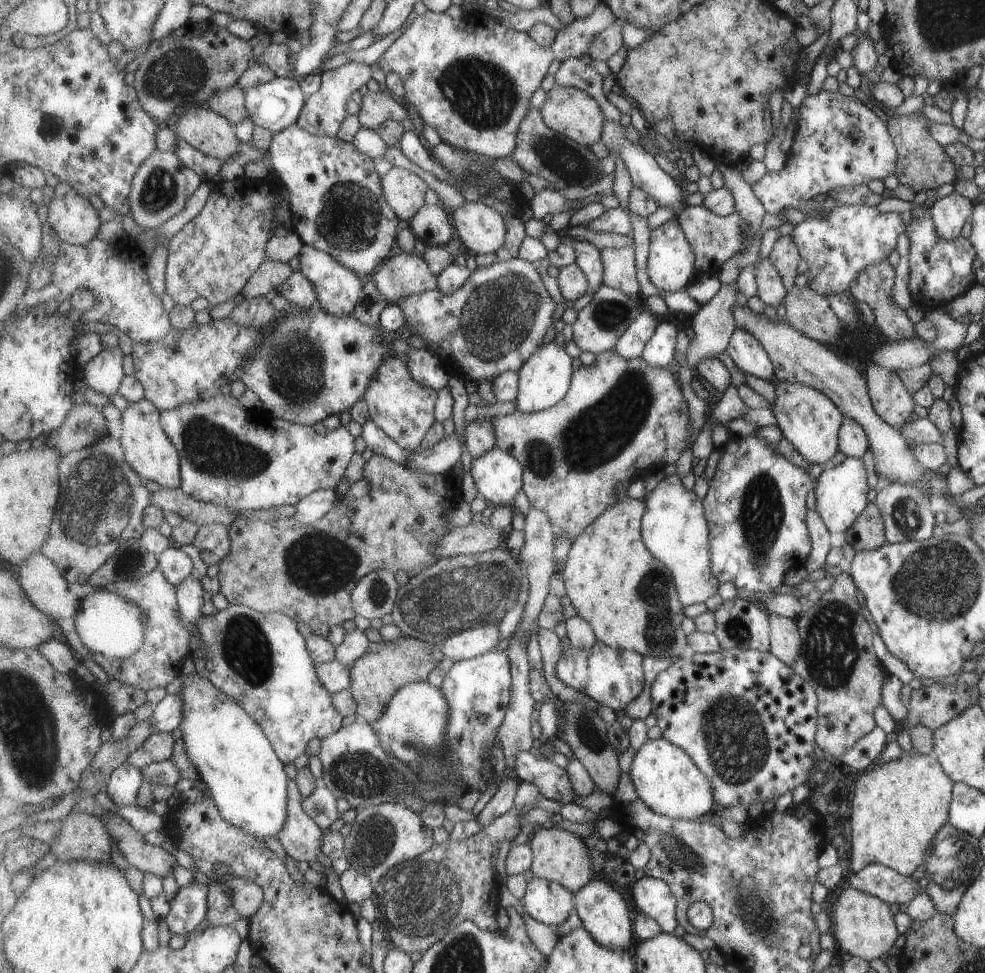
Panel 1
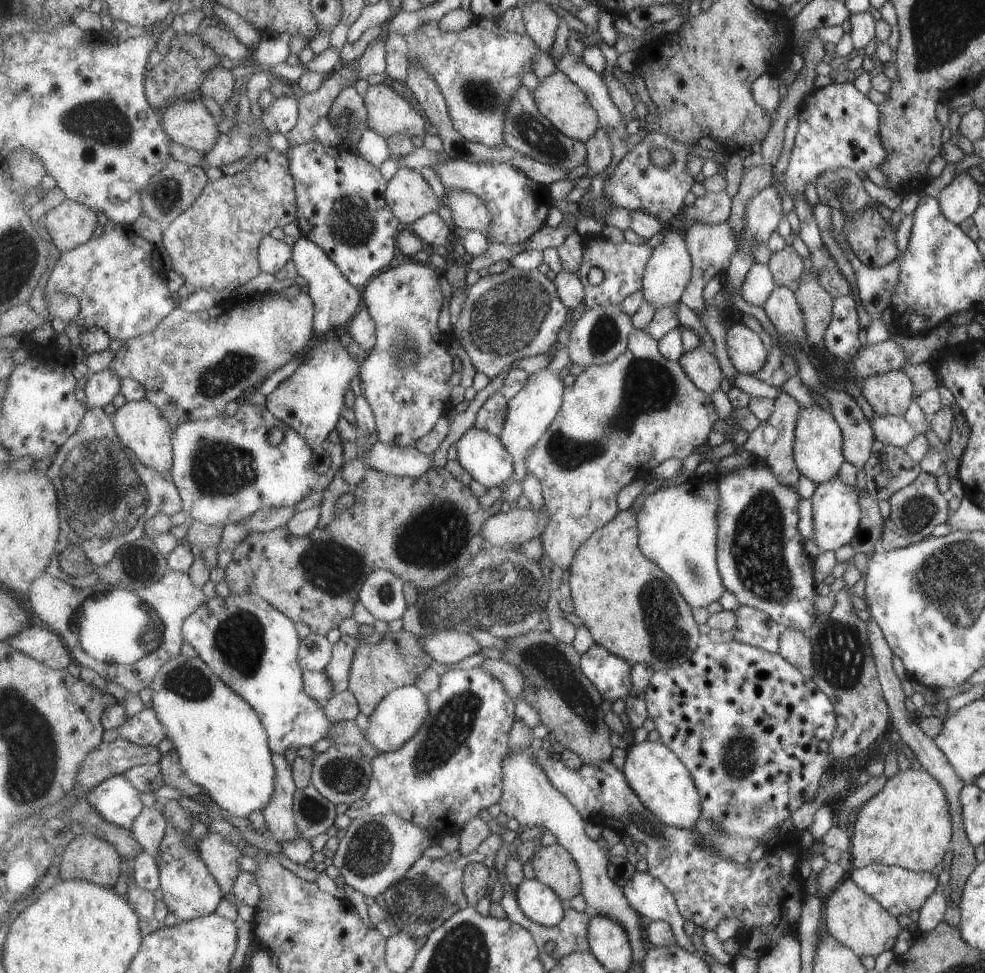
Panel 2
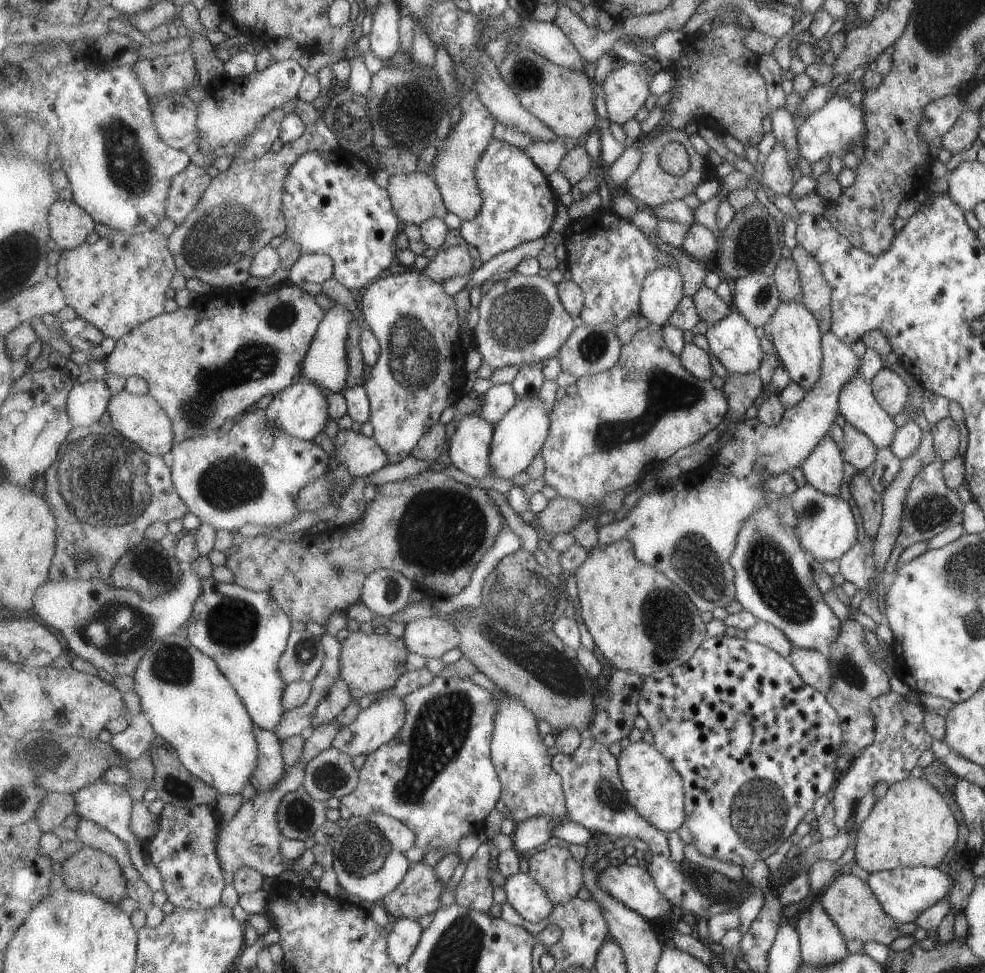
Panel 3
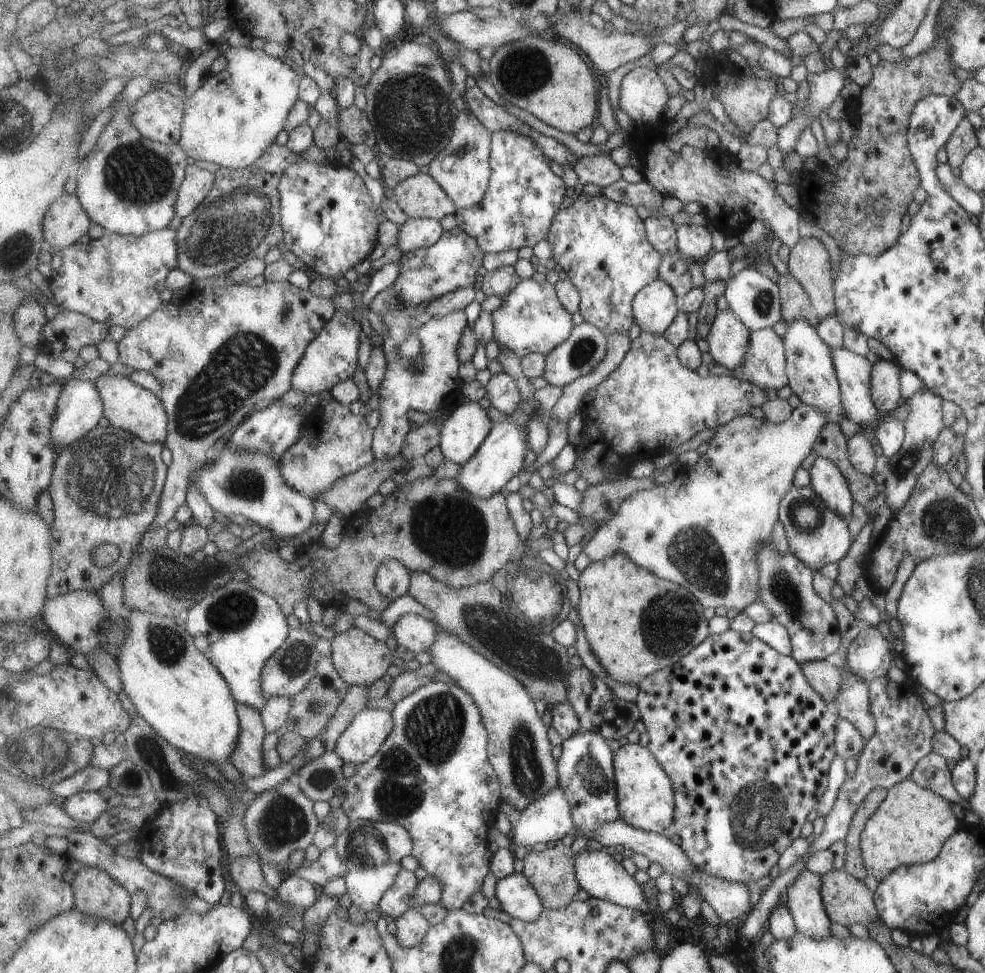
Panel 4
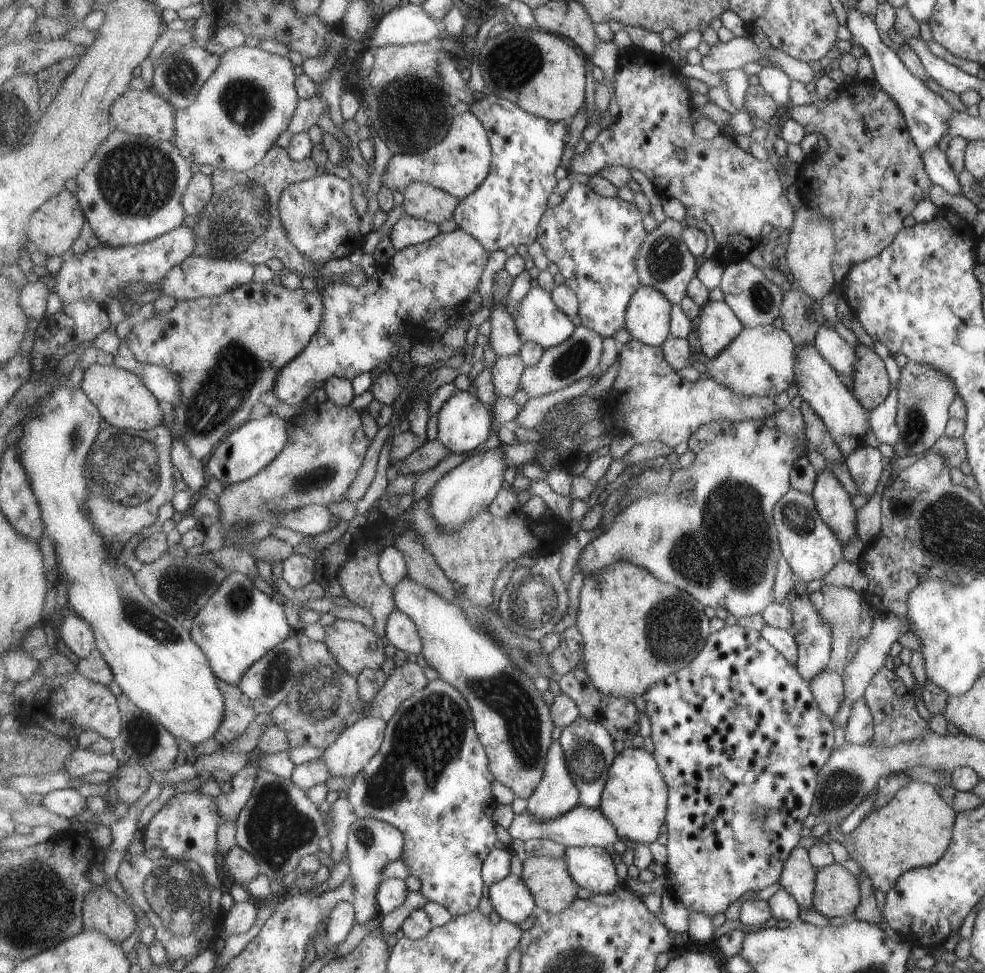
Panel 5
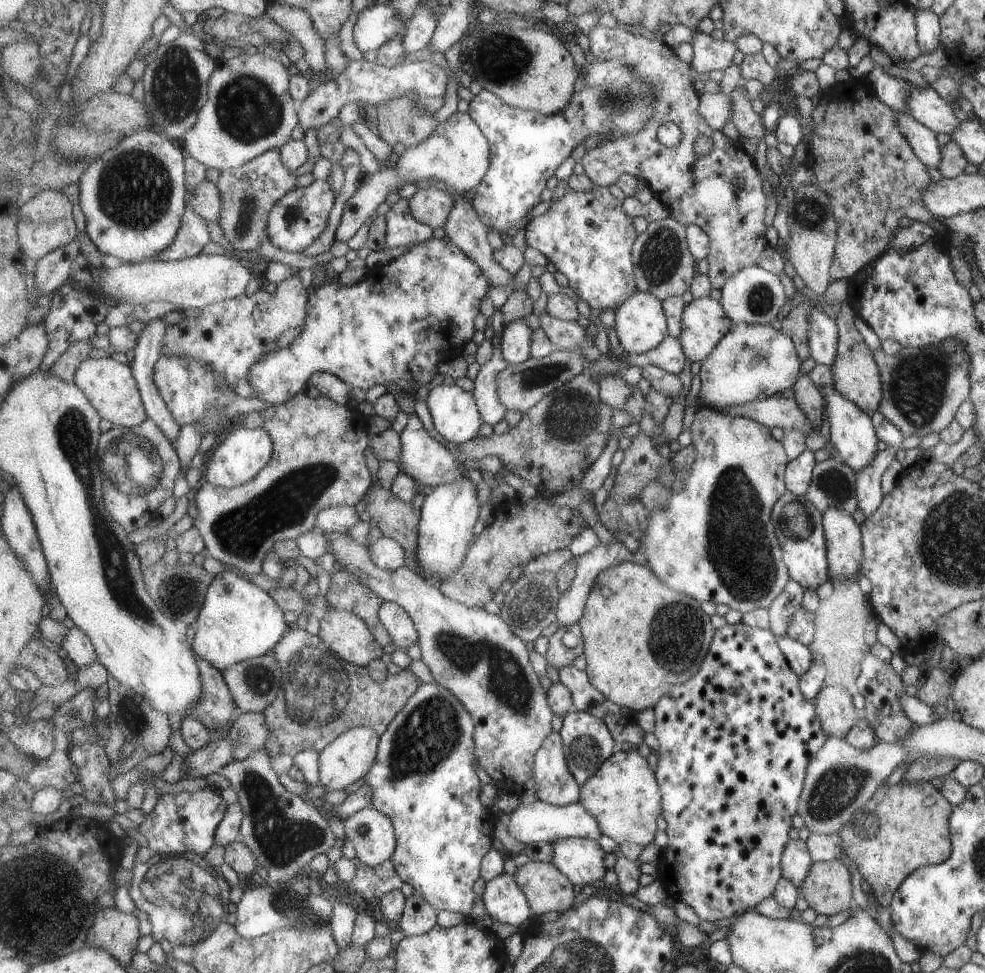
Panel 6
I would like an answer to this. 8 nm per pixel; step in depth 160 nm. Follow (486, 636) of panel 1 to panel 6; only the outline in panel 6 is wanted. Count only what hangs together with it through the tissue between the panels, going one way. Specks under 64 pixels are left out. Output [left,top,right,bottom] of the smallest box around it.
[380,601,420,650]

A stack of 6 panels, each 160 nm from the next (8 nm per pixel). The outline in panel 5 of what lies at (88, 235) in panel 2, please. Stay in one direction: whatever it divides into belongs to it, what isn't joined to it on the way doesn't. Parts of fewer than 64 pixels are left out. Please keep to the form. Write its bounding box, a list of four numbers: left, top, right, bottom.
[29,189,88,258]

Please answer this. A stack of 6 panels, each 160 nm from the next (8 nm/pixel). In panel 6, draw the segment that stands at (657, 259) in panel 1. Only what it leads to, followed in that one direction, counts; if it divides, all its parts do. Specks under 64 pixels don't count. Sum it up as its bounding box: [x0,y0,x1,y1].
[614,290,670,355]

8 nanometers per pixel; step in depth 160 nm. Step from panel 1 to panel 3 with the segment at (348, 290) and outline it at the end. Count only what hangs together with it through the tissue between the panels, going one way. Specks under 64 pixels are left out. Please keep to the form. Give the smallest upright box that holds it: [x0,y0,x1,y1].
[287,253,355,393]

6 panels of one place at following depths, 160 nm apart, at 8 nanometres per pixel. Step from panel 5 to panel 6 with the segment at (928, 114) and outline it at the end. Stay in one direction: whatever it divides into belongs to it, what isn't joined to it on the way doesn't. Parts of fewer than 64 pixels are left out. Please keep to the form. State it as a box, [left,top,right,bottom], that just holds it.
[866,65,911,113]

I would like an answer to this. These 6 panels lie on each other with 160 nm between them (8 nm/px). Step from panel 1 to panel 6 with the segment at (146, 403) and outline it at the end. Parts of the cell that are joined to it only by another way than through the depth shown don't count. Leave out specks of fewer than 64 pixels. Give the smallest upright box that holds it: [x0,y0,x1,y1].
[74,357,149,428]

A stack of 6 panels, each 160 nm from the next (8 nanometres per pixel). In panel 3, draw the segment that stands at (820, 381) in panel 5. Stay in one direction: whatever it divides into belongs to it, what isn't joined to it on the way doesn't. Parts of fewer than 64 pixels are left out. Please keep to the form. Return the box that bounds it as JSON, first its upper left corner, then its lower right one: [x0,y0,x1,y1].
[769,300,823,392]

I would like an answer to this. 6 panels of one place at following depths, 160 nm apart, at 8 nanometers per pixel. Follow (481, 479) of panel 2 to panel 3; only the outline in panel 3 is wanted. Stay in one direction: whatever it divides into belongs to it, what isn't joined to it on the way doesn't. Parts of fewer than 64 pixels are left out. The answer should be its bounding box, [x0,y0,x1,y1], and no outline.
[447,414,496,478]

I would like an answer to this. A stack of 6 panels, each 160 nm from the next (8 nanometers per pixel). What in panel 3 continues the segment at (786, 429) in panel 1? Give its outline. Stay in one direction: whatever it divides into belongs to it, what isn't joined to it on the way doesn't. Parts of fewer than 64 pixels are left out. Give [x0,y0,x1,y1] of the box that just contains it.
[800,434,843,495]

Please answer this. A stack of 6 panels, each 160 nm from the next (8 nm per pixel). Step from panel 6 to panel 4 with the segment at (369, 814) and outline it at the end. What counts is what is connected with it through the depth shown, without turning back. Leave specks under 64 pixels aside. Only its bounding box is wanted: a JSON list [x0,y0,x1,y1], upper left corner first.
[335,819,414,913]

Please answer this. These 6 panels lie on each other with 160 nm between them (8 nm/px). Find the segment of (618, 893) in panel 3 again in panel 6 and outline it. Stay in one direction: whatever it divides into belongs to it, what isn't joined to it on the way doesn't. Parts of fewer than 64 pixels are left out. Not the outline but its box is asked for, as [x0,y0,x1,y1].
[551,837,607,888]

